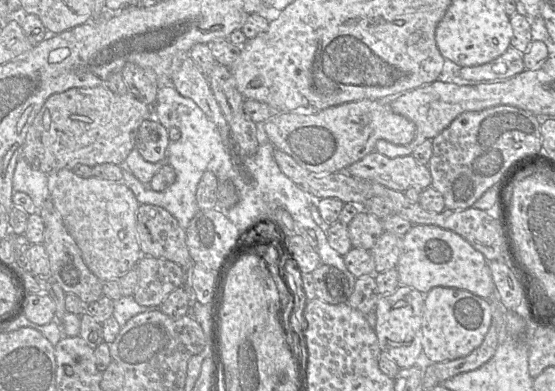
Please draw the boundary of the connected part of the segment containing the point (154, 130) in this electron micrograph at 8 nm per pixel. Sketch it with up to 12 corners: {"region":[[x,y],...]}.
{"region":[[154,116],[139,126],[136,148],[146,161],[166,162],[168,129]]}

